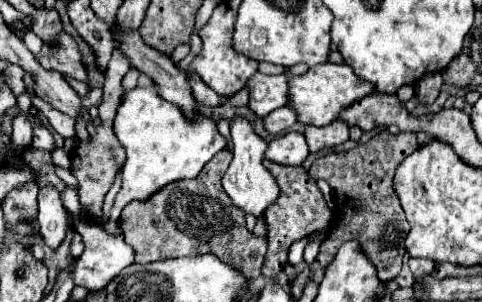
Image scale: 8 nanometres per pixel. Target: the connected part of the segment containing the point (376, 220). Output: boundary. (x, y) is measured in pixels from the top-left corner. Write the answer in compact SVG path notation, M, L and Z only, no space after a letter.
M381 131L367 143L357 145L355 149L349 149L345 153L323 155L311 165L309 175L313 179L325 179L331 185L335 199L333 215L341 215L335 217L333 231L321 243L317 255L317 263L321 267L333 261L341 243L355 239L361 243L363 253L377 267L377 277L383 283L393 281L397 277L397 273L401 271L401 259L405 253L405 237L409 233L409 223L399 205L399 197L393 189L393 175L399 163L405 157L409 157L409 153L415 151L417 147L419 143L415 133L391 135L389 131Z

